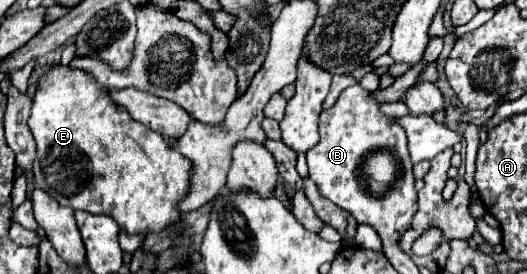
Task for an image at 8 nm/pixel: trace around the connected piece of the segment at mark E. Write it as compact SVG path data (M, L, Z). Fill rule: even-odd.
M53 65L39 77L33 95L29 129L37 143L37 157L33 161L35 185L47 191L59 205L83 209L95 215L109 215L127 231L127 235L161 233L181 223L183 213L177 205L187 197L191 187L193 163L169 147L163 135L131 119L129 111L119 107L111 99L109 91L99 87L85 69L81 71L69 65Z

